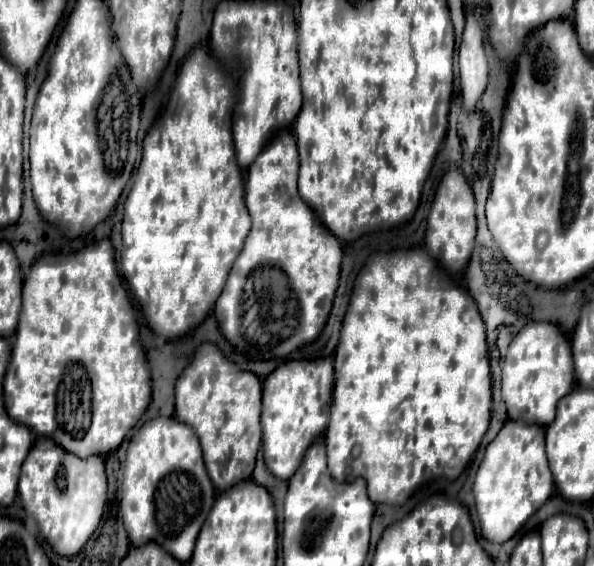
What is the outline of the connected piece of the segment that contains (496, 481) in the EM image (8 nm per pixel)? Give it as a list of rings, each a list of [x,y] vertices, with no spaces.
[[[507,420],[485,448],[473,494],[483,536],[493,542],[509,540],[553,494],[553,476],[545,458],[545,430],[537,424],[521,426]]]

